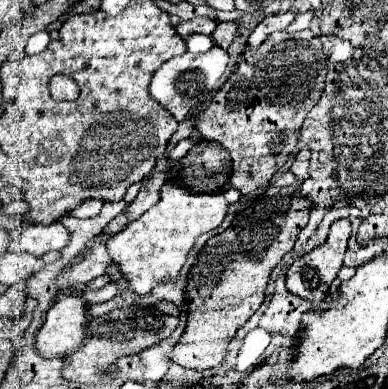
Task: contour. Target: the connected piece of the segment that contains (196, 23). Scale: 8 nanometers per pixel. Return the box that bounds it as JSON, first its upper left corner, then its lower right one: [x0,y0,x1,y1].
[175,17,218,38]

